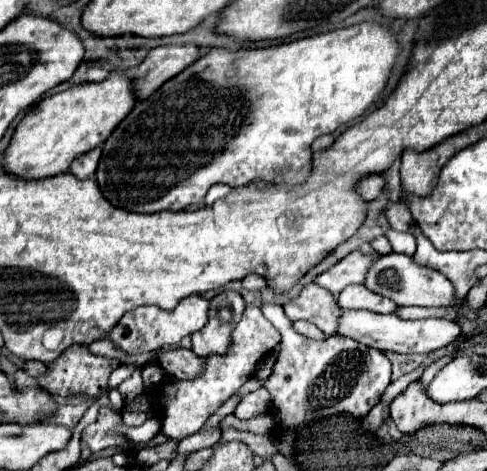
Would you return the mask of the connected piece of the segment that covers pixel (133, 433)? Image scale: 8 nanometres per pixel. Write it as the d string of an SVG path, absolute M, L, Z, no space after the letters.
M148 419L144 425L140 427L126 427L126 437L134 443L148 443L156 437L156 419Z

